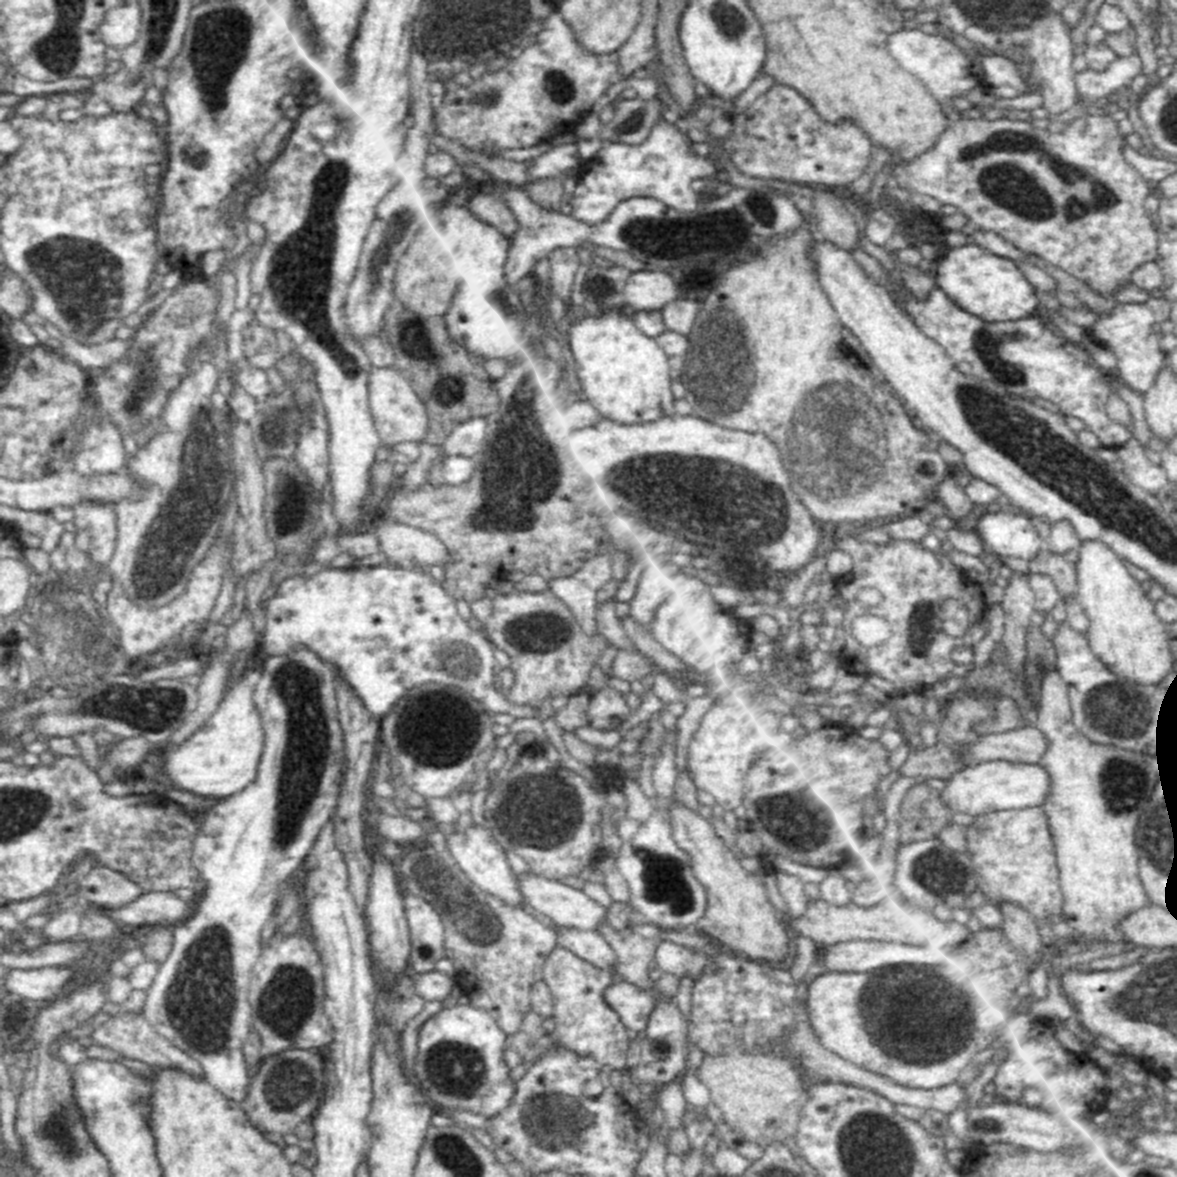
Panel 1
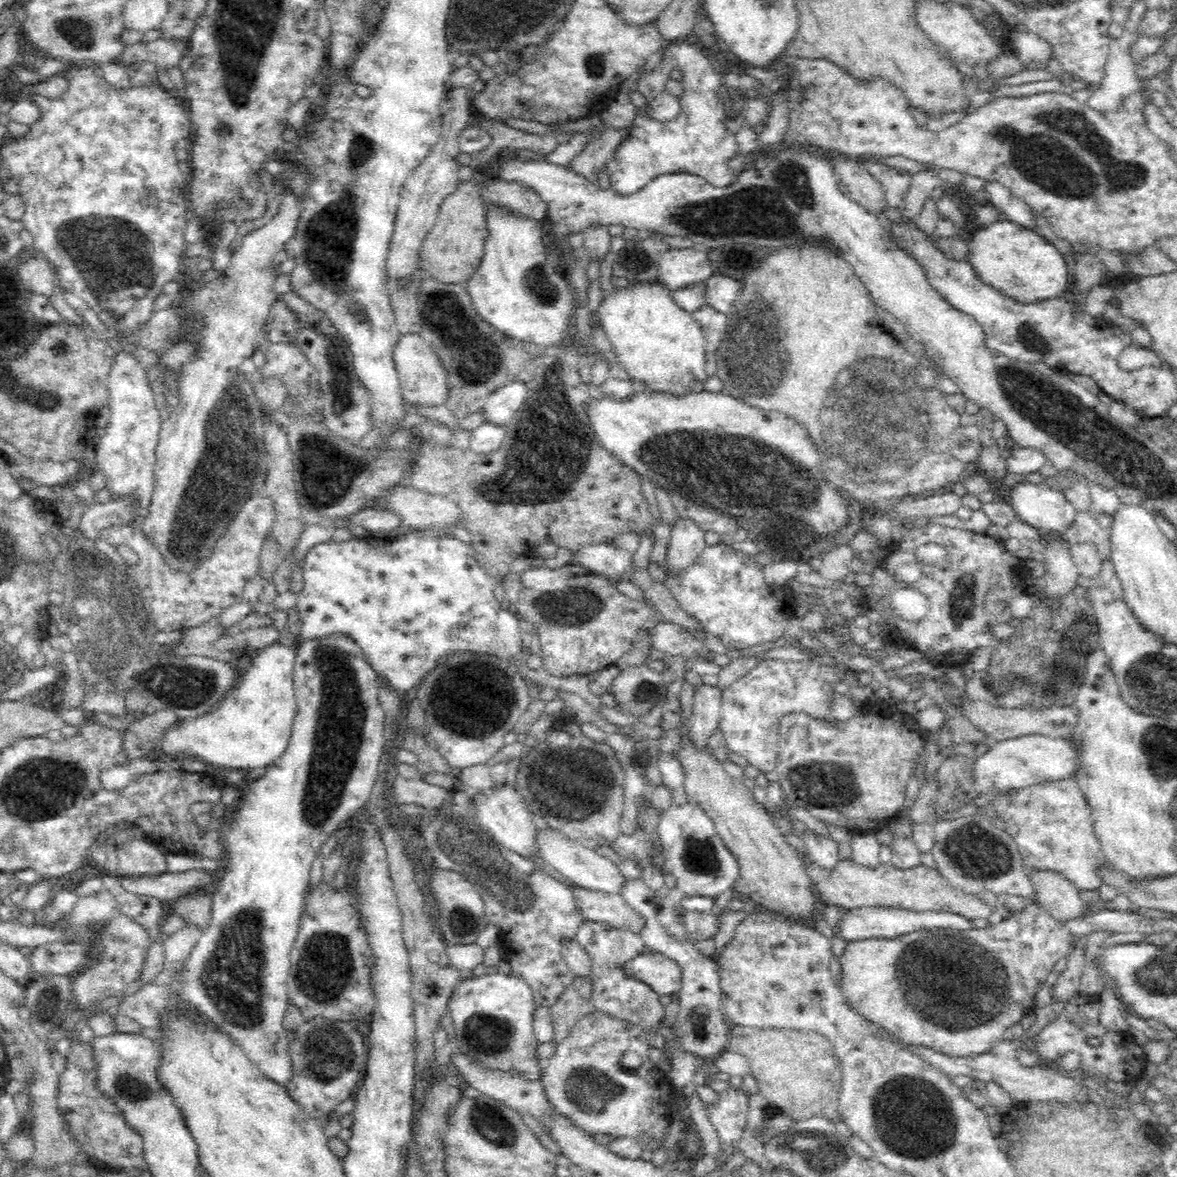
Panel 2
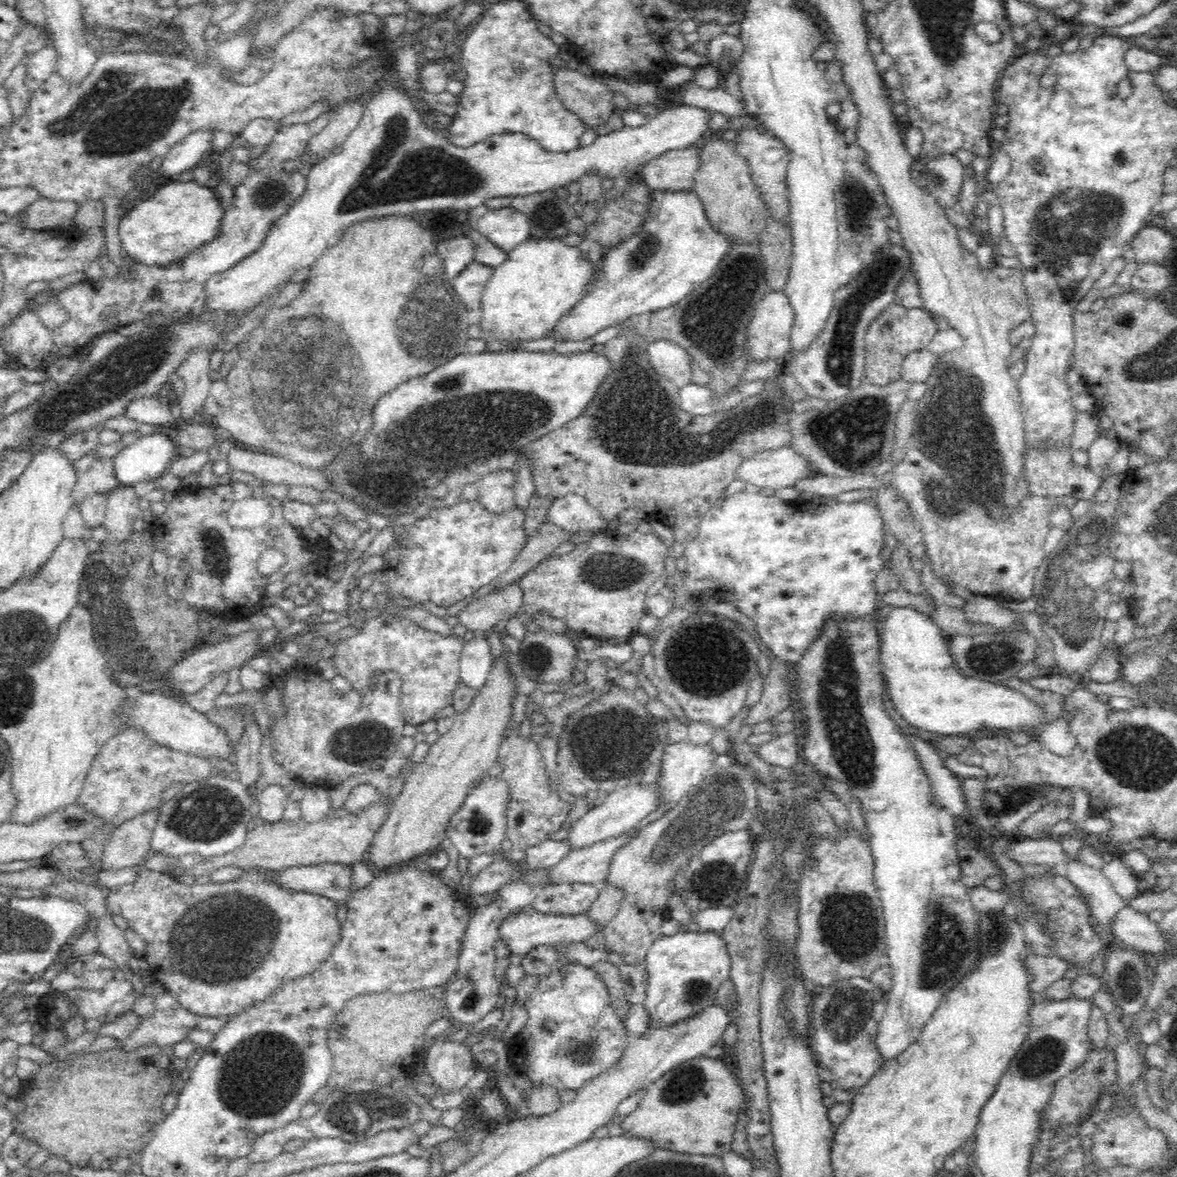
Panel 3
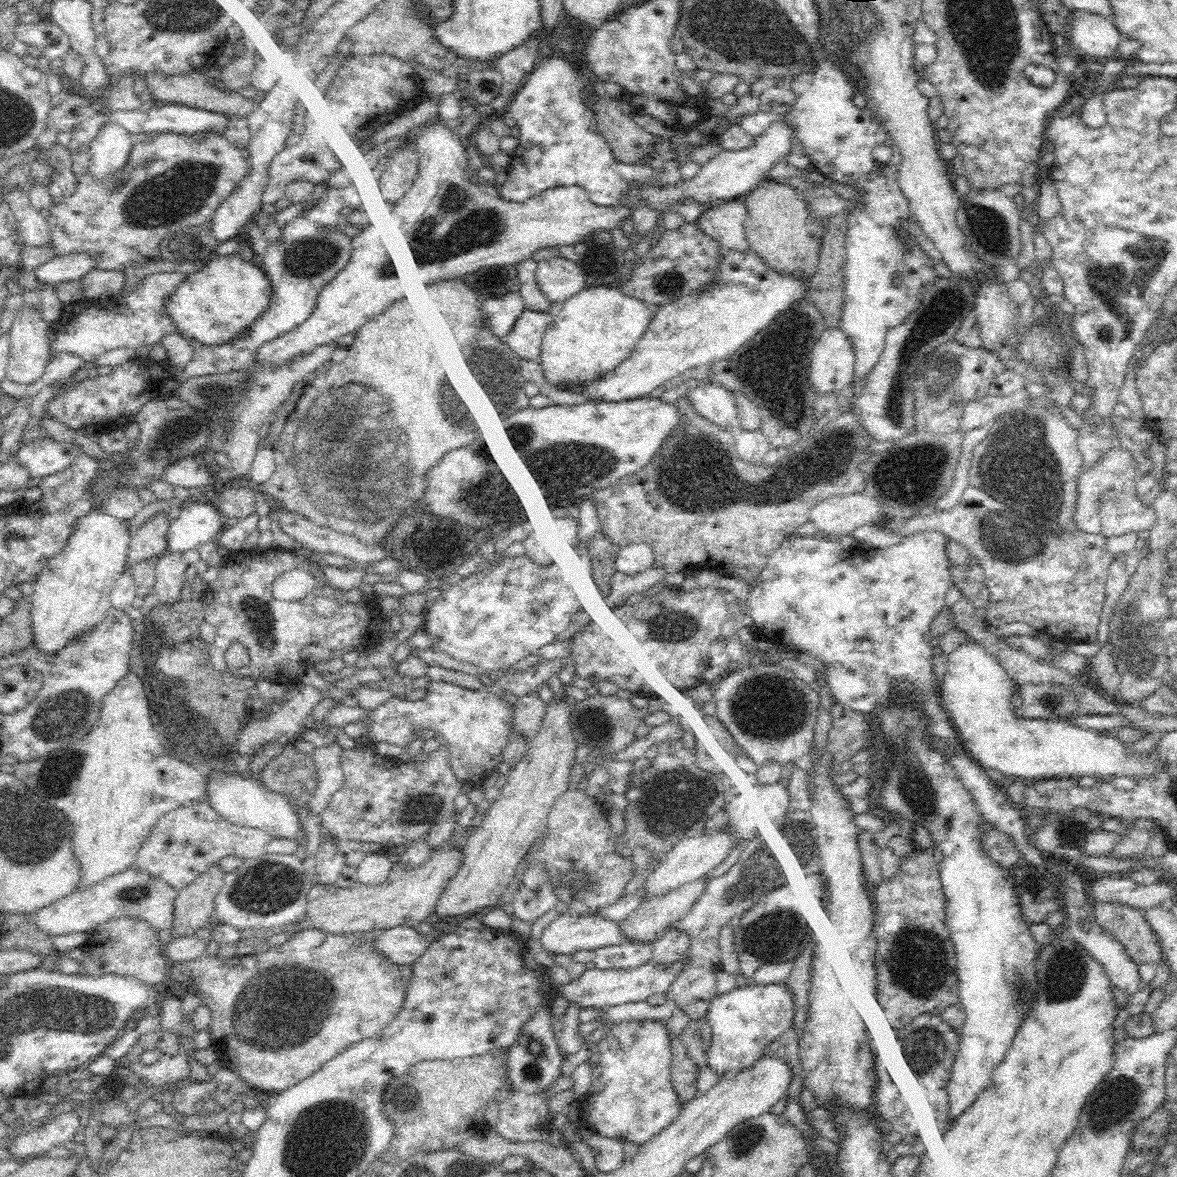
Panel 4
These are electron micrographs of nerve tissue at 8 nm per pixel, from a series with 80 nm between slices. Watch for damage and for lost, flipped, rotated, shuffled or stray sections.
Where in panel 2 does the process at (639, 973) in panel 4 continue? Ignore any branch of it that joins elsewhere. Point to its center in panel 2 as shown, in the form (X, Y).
(665, 975)

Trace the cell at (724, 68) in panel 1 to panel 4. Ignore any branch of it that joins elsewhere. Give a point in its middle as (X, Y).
(495, 10)

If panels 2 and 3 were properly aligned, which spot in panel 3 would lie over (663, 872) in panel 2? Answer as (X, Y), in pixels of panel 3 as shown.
(514, 834)

